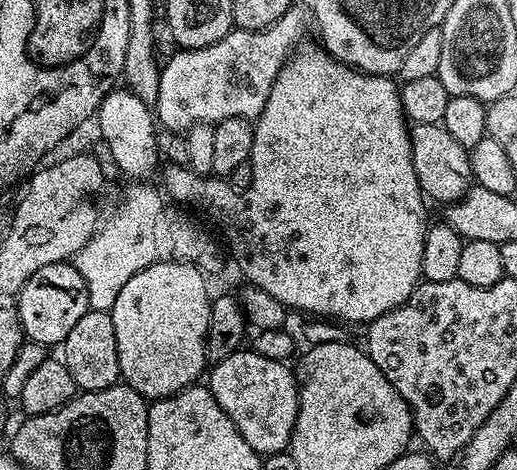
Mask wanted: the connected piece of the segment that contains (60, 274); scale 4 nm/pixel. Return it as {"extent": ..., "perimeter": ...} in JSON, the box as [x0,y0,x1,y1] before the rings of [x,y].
{"extent":[17,261,89,348],"perimeter":[[[70,261],[48,264],[40,268],[17,295],[19,315],[17,321],[24,335],[30,341],[39,342],[48,348],[58,347],[73,332],[73,324],[81,320],[89,309],[89,292],[85,288],[85,280],[81,280],[81,272]]]}

